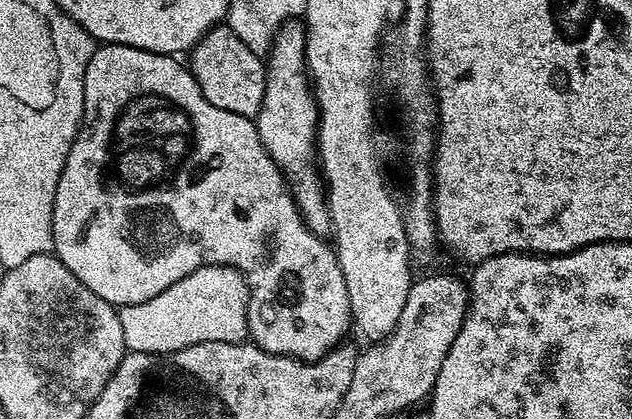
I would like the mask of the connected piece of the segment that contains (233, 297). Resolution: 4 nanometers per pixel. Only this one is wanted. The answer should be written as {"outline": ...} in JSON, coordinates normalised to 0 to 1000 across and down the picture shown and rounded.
{"outline":[[[328,632],[296,652],[252,709],[188,740],[195,814],[204,838],[234,847],[269,847],[321,814],[384,819],[394,809],[397,697],[388,659],[369,637]]]}

